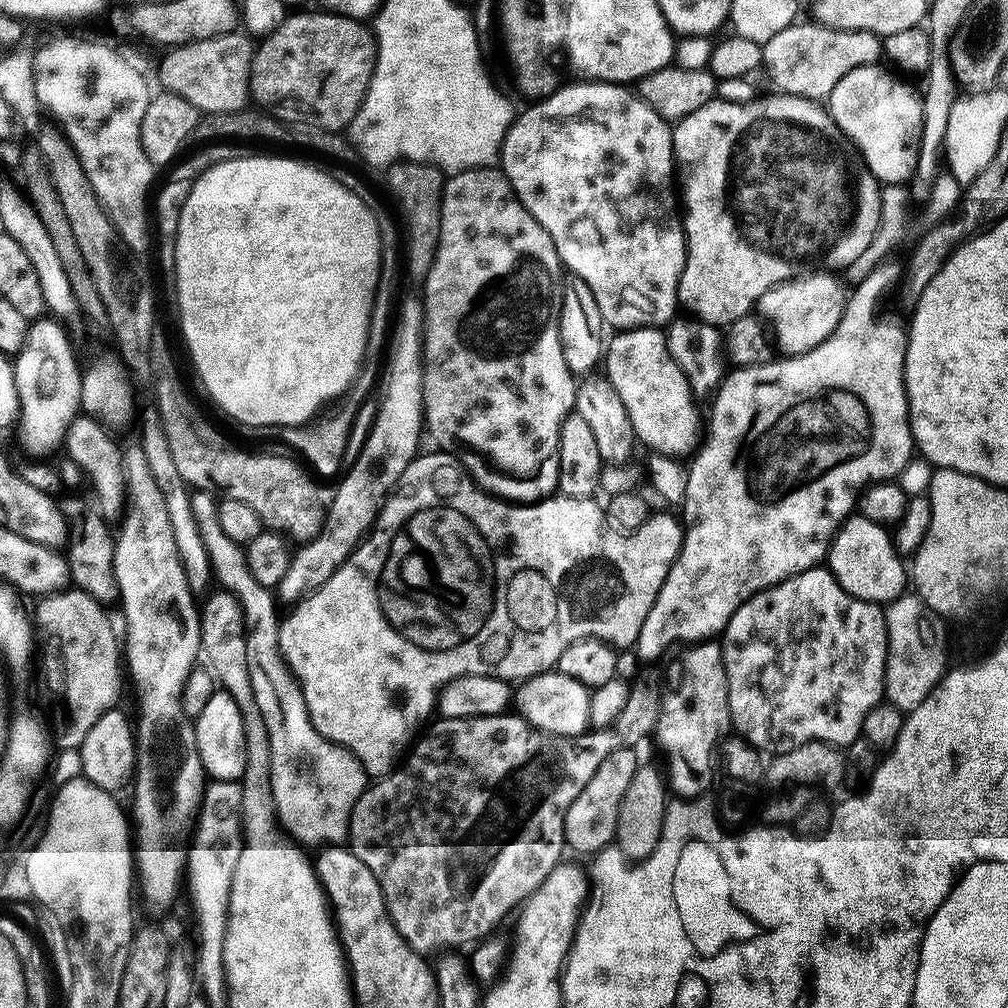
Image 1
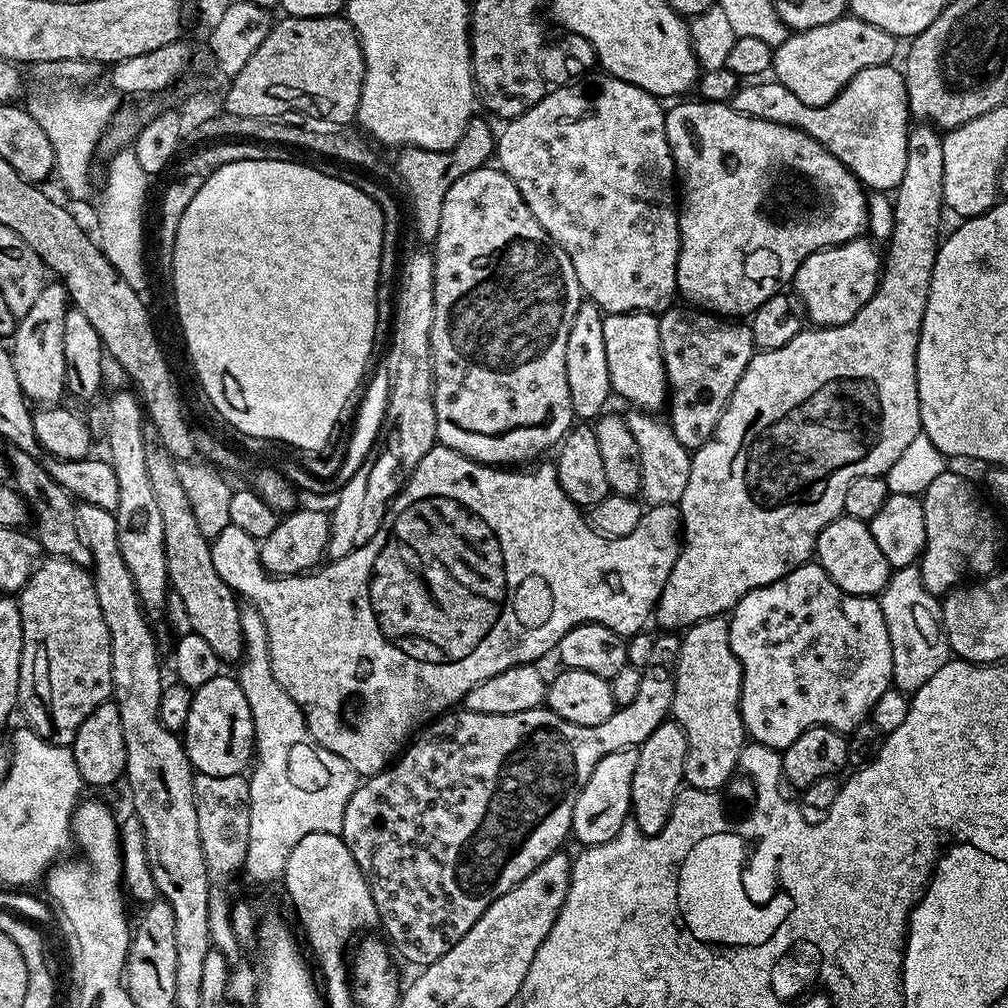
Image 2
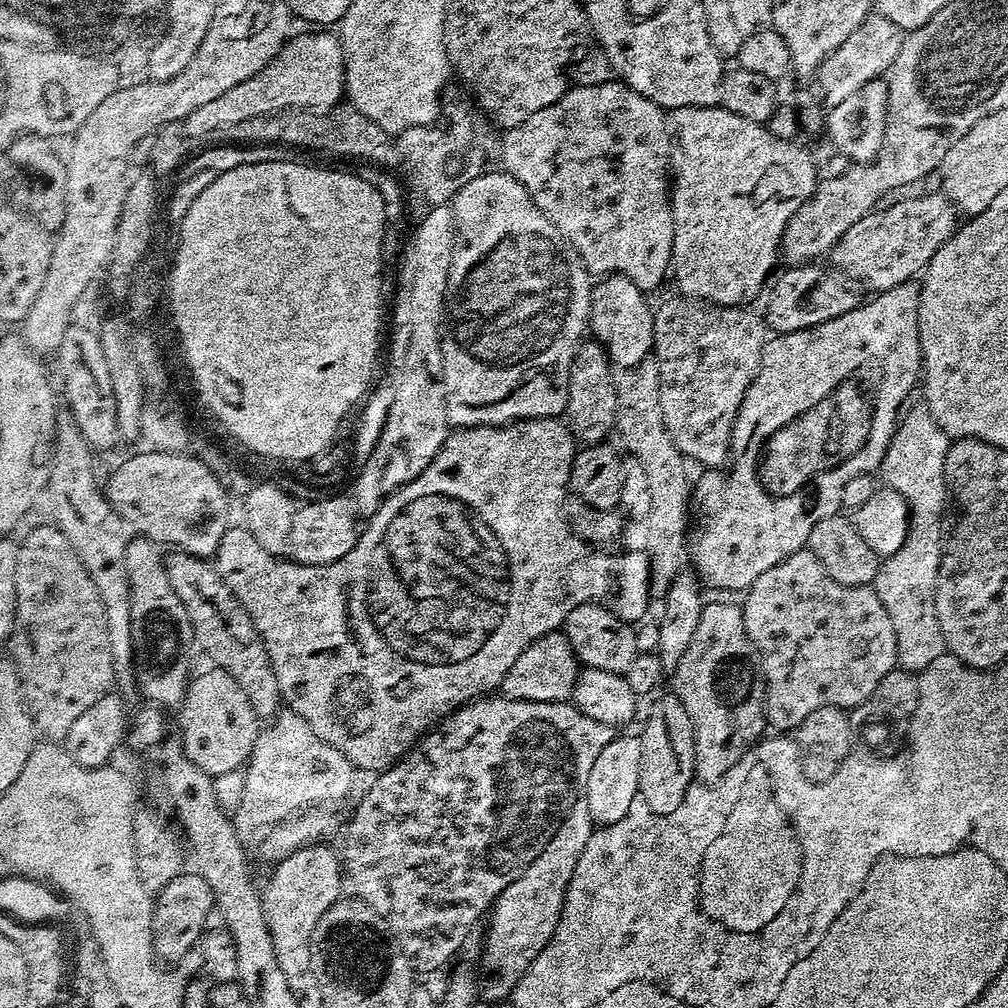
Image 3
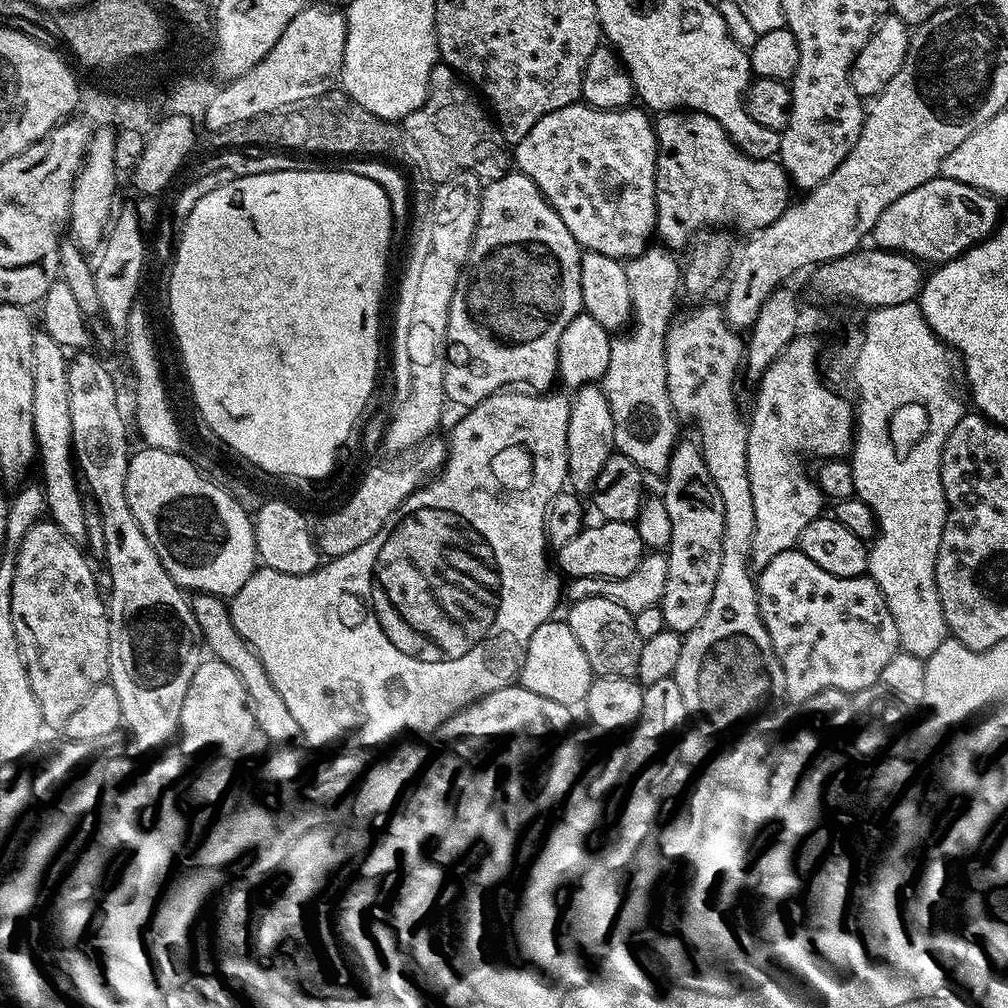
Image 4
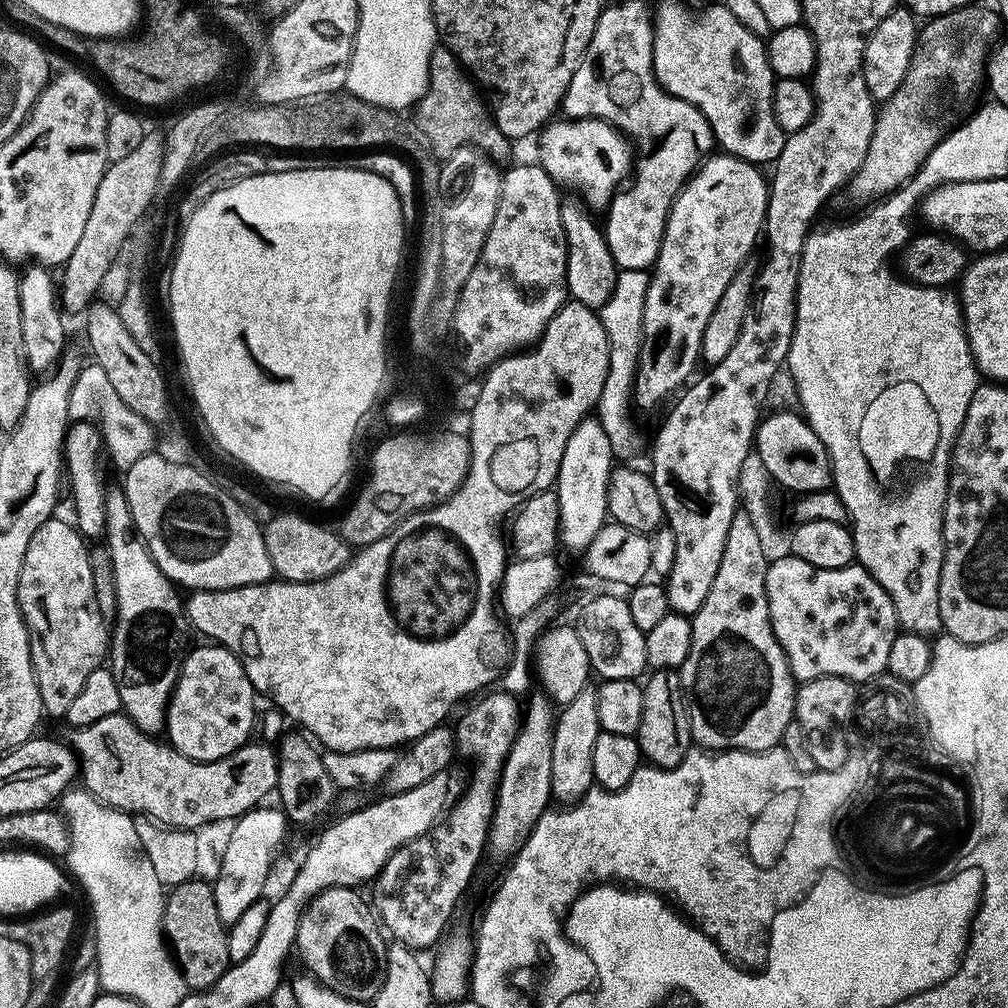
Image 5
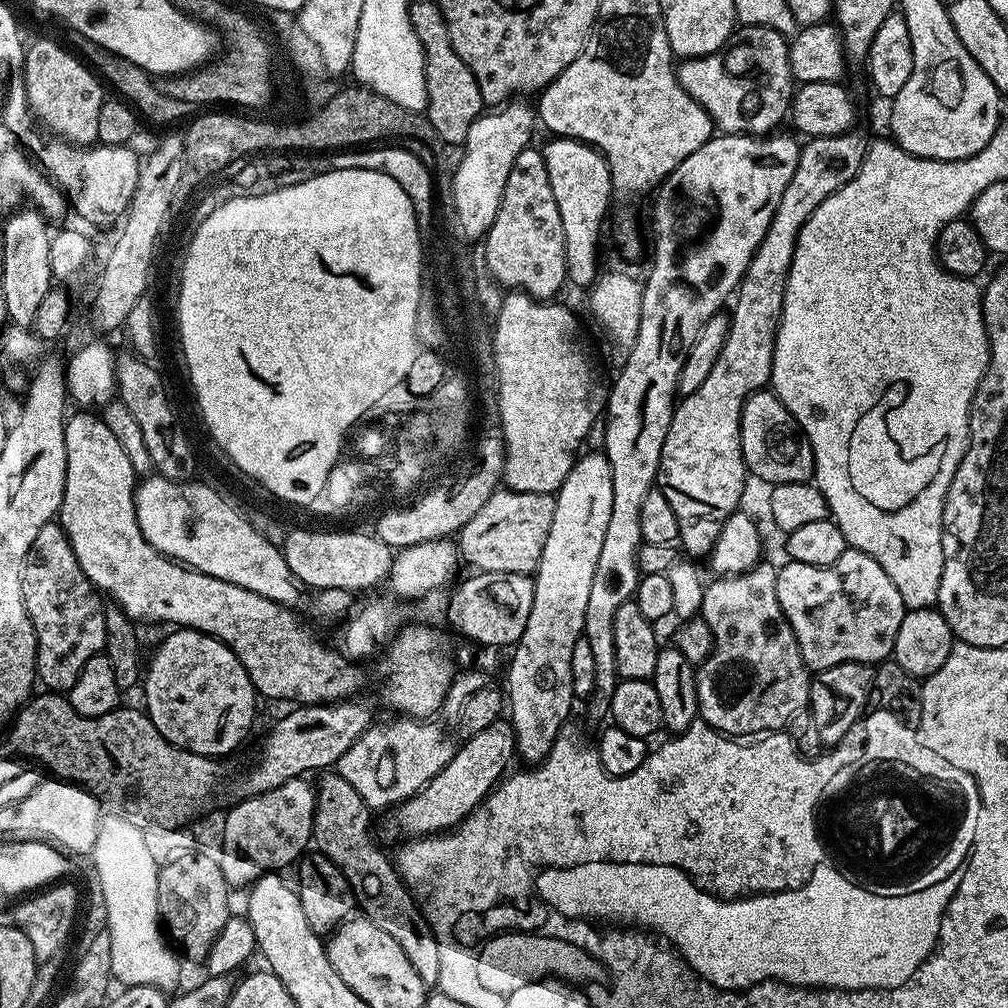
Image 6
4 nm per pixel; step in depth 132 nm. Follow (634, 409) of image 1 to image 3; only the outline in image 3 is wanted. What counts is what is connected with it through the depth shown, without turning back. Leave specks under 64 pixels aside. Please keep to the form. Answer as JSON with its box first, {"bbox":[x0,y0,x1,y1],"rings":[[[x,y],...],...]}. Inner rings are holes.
{"bbox":[590,274,654,368],"rings":[[[615,274],[605,275],[595,281],[590,309],[590,332],[595,343],[601,344],[609,361],[616,368],[632,368],[649,359],[654,334],[653,309],[648,309],[649,297],[630,278]]]}

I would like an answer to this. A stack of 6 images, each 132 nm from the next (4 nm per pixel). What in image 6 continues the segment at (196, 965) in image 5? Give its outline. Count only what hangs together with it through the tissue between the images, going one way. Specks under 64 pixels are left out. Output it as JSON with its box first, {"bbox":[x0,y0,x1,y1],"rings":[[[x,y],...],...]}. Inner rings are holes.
{"bbox":[157,850,230,961],"rings":[[[201,850],[183,851],[159,865],[157,876],[159,919],[167,935],[180,943],[179,951],[184,951],[190,959],[207,961],[210,946],[214,946],[218,934],[222,934],[222,926],[226,926],[230,915],[230,889],[219,859]]]}

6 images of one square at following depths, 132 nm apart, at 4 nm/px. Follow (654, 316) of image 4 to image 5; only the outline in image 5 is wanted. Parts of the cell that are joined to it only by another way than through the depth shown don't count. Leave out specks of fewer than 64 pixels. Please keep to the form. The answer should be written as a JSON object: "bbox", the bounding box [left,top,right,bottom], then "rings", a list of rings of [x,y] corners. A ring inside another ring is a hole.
{"bbox":[594,270,649,462],"rings":[[[620,270],[616,273],[614,290],[610,298],[598,309],[602,326],[608,339],[608,369],[606,386],[594,412],[600,421],[606,438],[610,438],[613,457],[620,462],[632,462],[640,452],[644,440],[640,437],[640,428],[632,417],[634,413],[634,393],[636,391],[636,371],[640,357],[640,343],[644,337],[644,307],[648,290],[649,273],[645,270]]]}

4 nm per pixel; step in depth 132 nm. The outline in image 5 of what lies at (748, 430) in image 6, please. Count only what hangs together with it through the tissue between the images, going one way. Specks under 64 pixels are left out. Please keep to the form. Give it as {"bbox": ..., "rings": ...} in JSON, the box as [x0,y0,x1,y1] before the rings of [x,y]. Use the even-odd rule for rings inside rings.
{"bbox":[754,412,832,494],"rings":[[[772,412],[761,419],[756,429],[754,450],[761,456],[762,463],[775,483],[789,488],[792,494],[817,492],[832,488],[832,463],[822,438],[814,434],[803,415],[792,412]]]}

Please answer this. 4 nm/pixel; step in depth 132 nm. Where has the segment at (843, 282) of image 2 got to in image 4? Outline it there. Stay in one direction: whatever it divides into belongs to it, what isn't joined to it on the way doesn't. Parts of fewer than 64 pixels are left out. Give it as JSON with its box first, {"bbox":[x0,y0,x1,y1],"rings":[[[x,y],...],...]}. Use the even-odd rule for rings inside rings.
{"bbox":[870,175,1002,266],"rings":[[[938,175],[930,182],[922,182],[922,186],[914,186],[910,194],[902,194],[902,198],[890,202],[890,206],[882,210],[870,236],[876,239],[873,241],[877,248],[905,252],[921,262],[929,260],[932,266],[939,266],[967,252],[996,231],[1002,215],[1002,209],[996,204],[999,204],[997,197],[983,187]]]}

